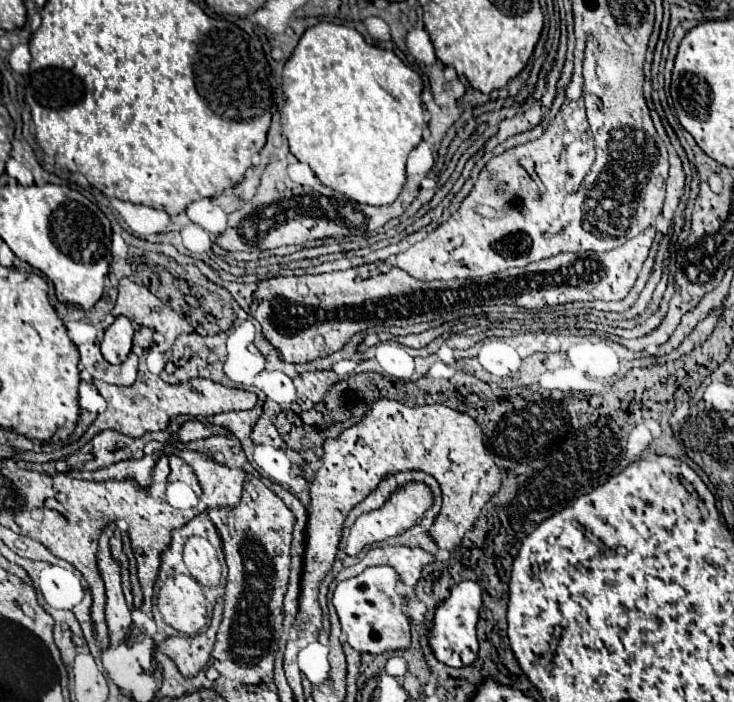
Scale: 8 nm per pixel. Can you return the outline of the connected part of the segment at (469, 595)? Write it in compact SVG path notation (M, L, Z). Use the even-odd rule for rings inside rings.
M471 580L457 584L451 590L451 596L445 598L435 608L433 626L427 632L427 640L429 640L429 648L431 648L433 656L439 662L453 666L453 668L461 668L461 666L469 666L475 660L475 656L477 656L475 624L477 624L479 608L481 608L481 588L477 582L471 582Z

